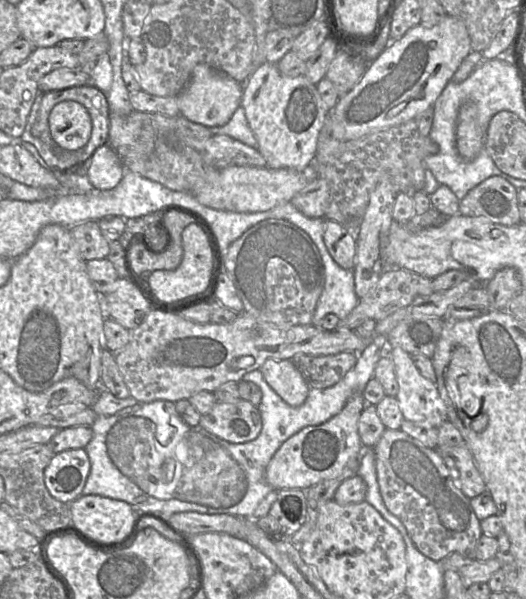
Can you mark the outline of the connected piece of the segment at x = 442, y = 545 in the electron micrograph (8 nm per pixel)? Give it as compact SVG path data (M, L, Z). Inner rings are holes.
M387 428L371 451L375 458L377 482L384 504L393 515L400 519L416 548L434 561L441 561L451 553L476 559L476 546L483 534L480 520L471 507L470 499L461 491L455 475L446 466L438 451L425 447L400 430Z

